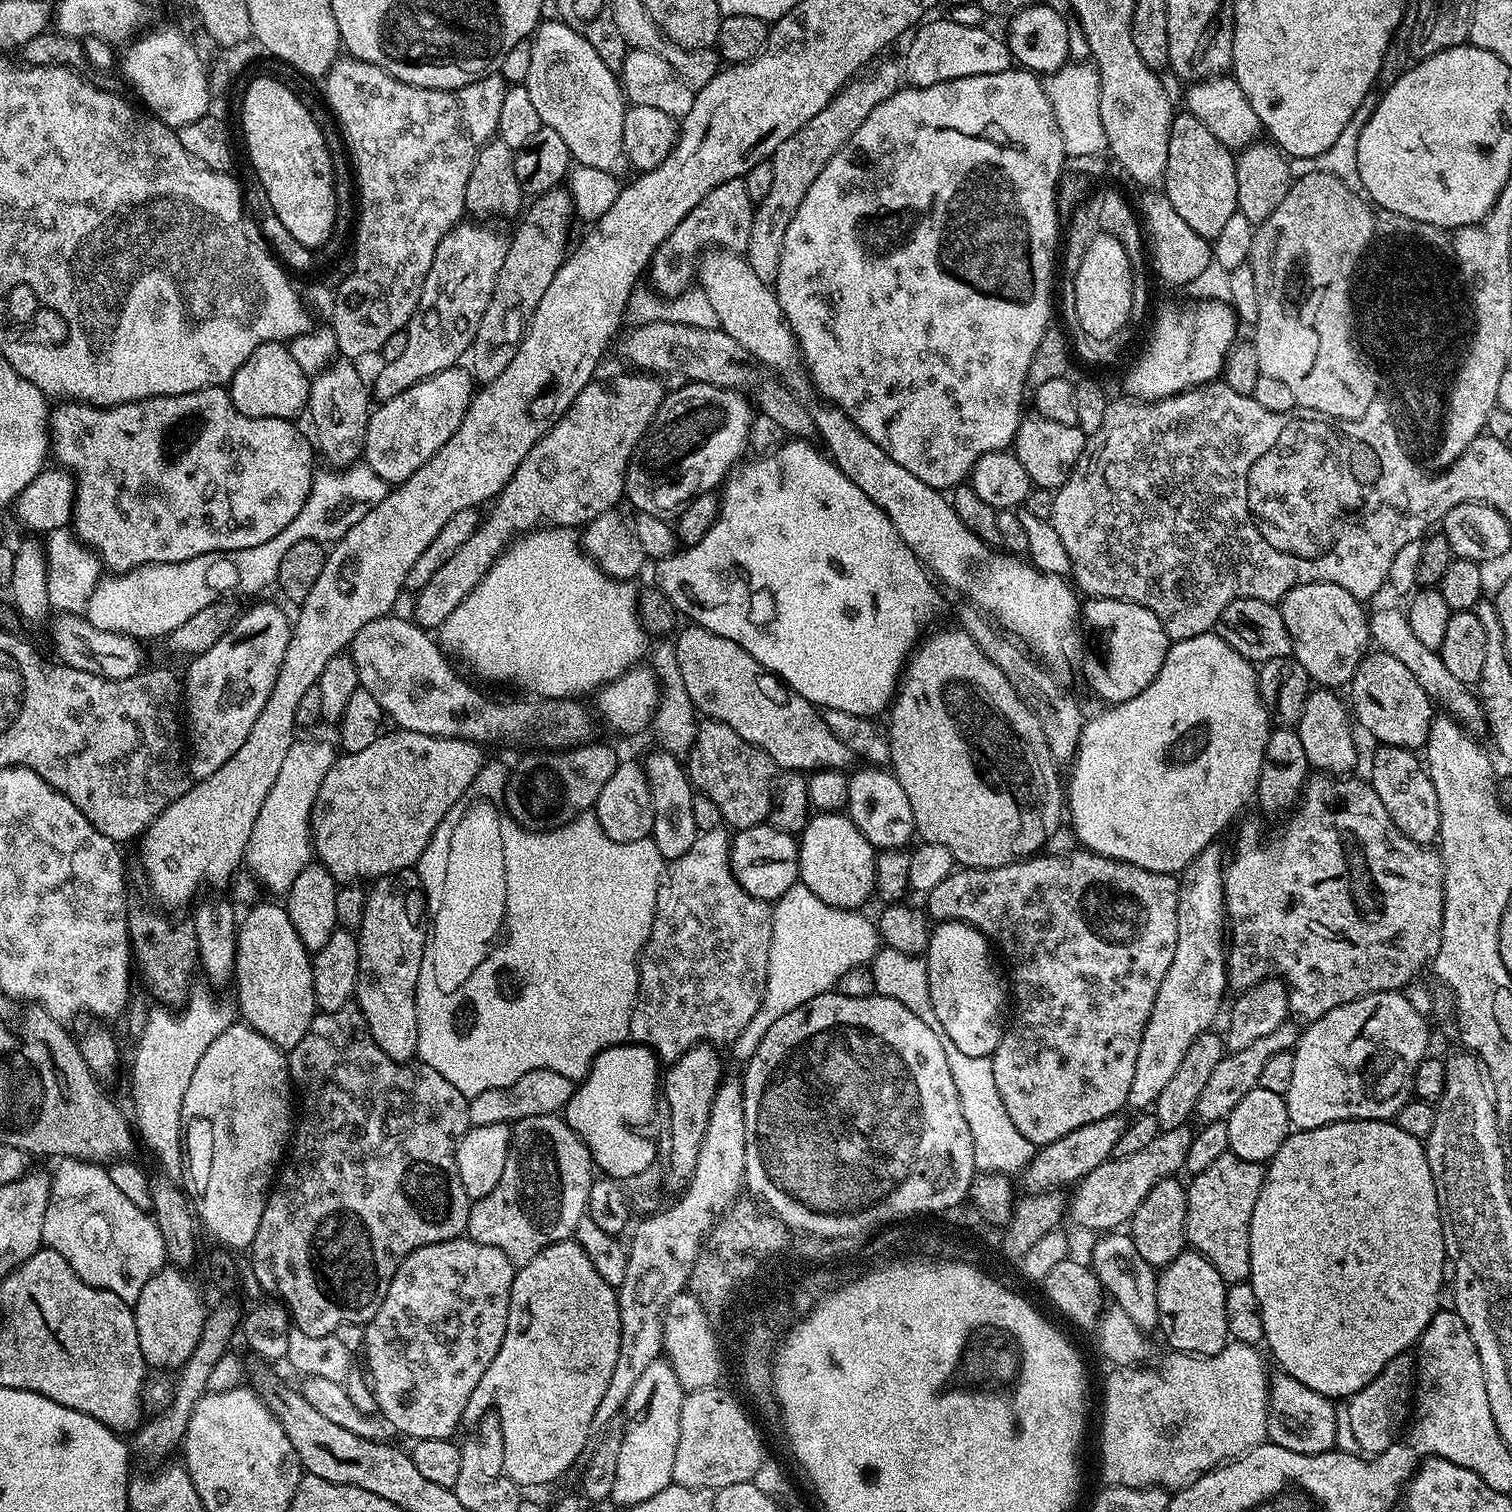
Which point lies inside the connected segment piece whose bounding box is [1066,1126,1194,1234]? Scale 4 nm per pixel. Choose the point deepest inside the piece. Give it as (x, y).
(1105, 1199)

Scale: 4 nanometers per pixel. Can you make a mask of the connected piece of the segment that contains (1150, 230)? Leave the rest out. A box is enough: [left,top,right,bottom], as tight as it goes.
[1138,190,1213,284]

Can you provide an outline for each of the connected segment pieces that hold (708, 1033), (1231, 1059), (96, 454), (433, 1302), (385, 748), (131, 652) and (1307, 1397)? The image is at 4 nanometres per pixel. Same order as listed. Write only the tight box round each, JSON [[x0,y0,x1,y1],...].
[[630,826,772,1062],[1195,1022,1298,1122],[48,386,314,574],[363,1238,518,1441],[311,731,484,884],[52,615,145,680],[1267,1371,1336,1456]]

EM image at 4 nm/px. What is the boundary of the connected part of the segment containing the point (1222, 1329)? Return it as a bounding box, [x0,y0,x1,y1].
[1158,1250,1228,1356]

